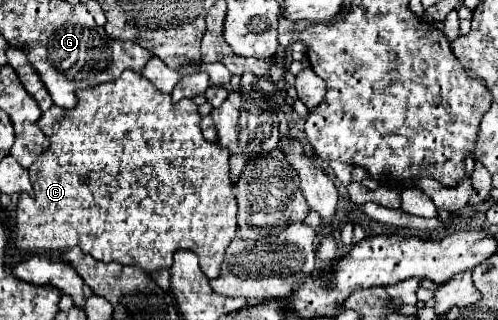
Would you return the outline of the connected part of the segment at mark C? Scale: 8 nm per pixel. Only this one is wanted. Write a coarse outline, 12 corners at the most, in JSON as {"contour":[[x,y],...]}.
{"contour":[[146,77],[38,127],[16,247],[220,275],[228,151]]}

